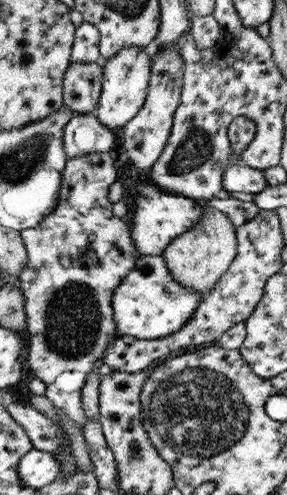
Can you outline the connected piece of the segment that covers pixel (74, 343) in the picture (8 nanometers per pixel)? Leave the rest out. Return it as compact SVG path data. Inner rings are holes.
M108 152L70 158L62 174L61 200L54 212L32 229L20 231L28 254L28 263L18 276L29 323L26 328L28 368L34 377L45 382L44 395L55 408L82 430L87 417L82 406L82 388L89 380L94 364L104 356L112 336L116 334L114 290L122 284L142 256L138 246L135 246L129 220L111 214L111 202L107 198L111 172L117 170Z

